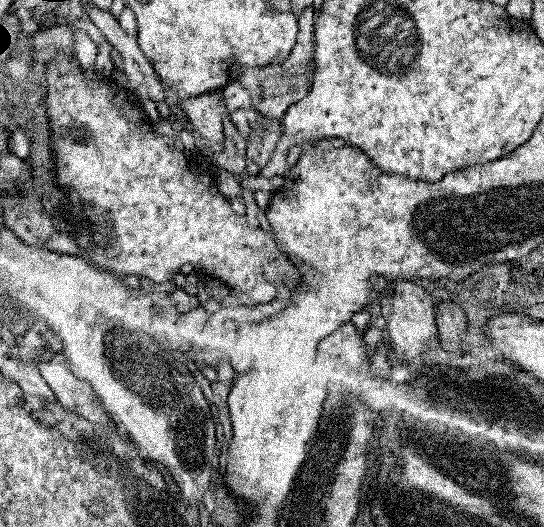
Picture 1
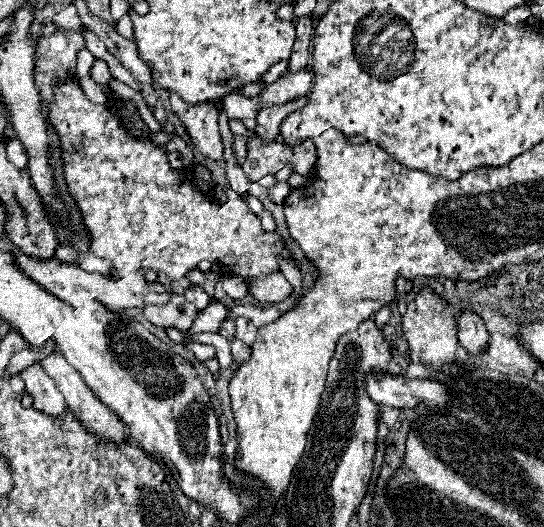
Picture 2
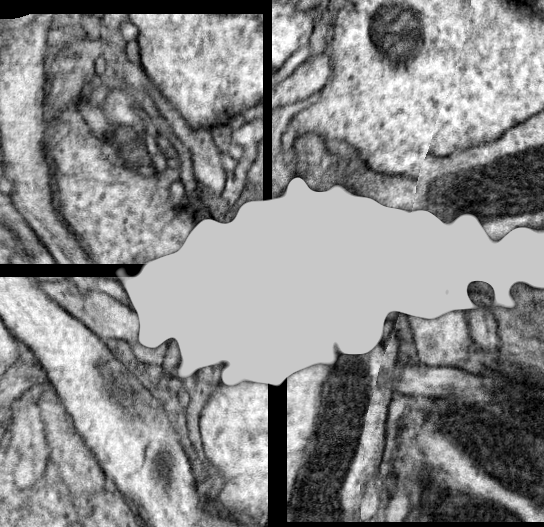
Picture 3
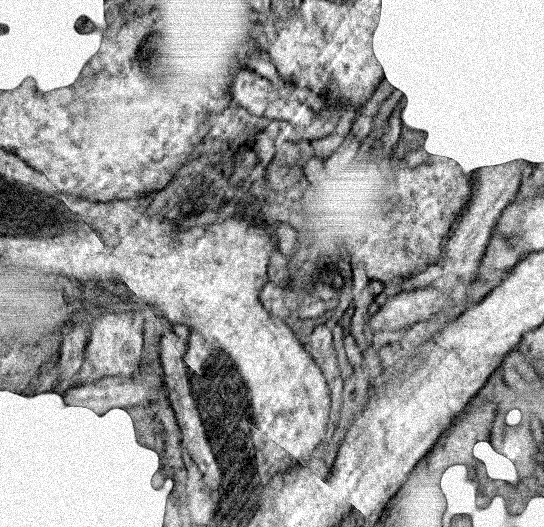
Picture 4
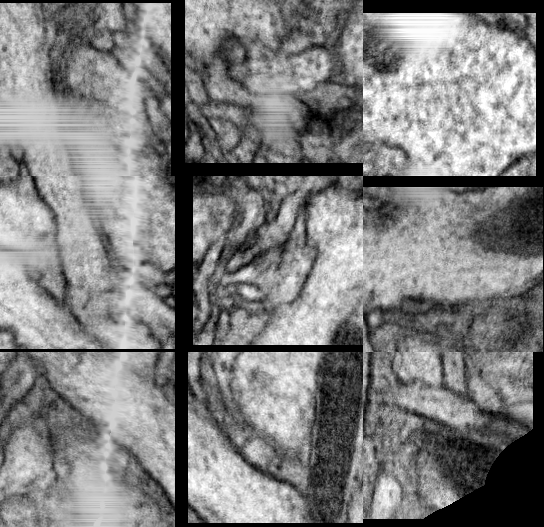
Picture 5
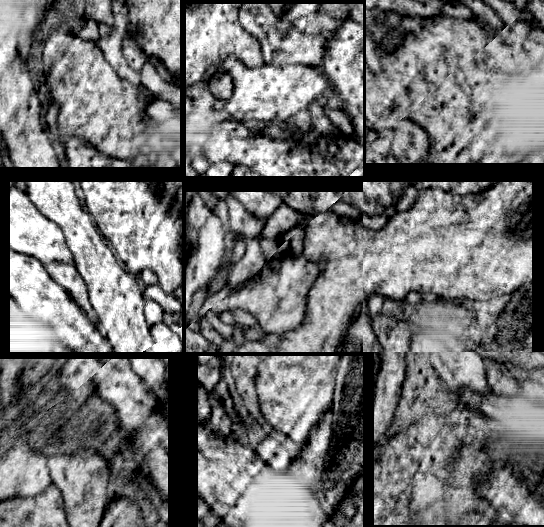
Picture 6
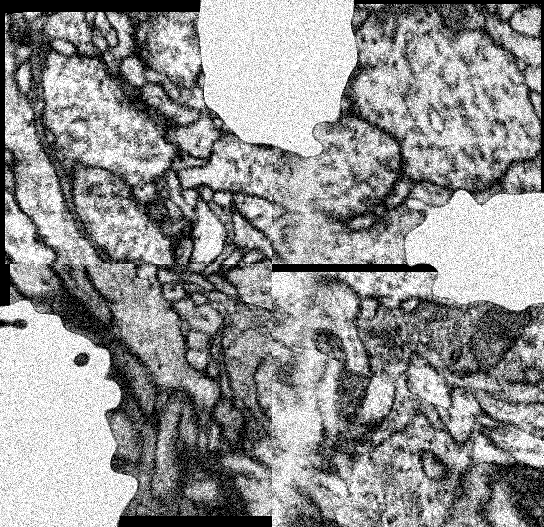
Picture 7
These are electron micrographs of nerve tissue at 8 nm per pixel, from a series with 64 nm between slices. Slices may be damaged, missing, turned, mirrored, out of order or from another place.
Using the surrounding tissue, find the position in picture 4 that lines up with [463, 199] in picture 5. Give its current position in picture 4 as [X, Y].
[89, 208]

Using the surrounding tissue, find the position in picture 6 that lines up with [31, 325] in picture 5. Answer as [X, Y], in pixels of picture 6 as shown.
[64, 323]

